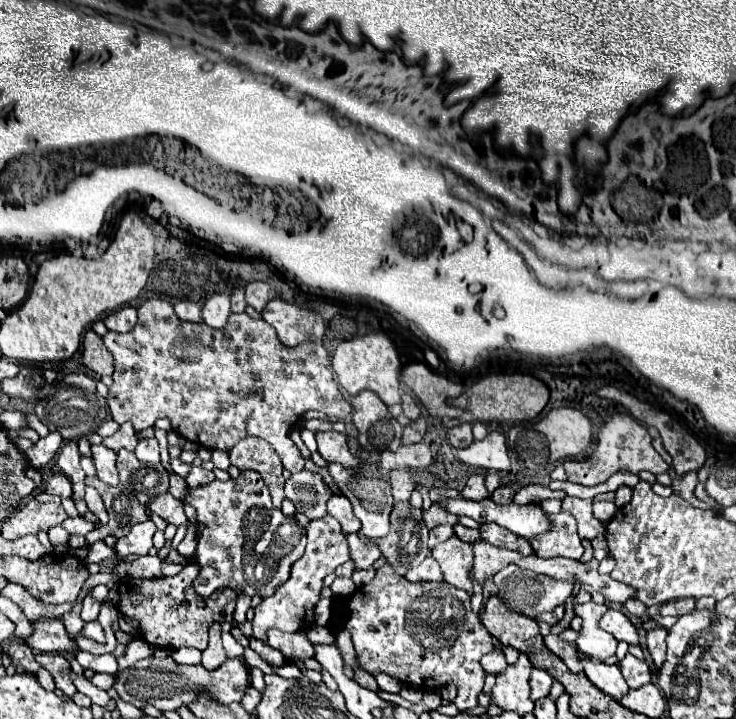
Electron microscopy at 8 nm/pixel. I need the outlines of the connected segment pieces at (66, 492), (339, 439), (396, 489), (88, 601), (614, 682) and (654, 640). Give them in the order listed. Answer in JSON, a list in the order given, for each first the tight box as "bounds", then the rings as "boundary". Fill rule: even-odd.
[{"bounds":[44,473,72,497],"boundary":[[[54,473],[48,477],[46,485],[44,485],[44,491],[50,493],[50,495],[58,495],[58,497],[72,497],[72,483],[68,481],[66,475],[62,473]]]},{"bounds":[316,431,358,469],"boundary":[[[336,431],[316,433],[316,441],[318,441],[318,453],[328,463],[340,463],[344,469],[358,467],[358,459],[348,451],[344,433],[336,433]]]},{"bounds":[390,469,414,501],"boundary":[[[398,469],[398,471],[390,473],[390,485],[392,485],[394,501],[408,501],[412,491],[414,491],[412,475],[408,471],[404,471],[404,469]]]},{"bounds":[80,595,100,621],"boundary":[[[86,595],[86,599],[82,601],[82,613],[80,613],[82,621],[94,621],[98,617],[98,611],[100,611],[100,603],[94,597]]]},{"bounds":[582,659,630,701],"boundary":[[[584,659],[582,665],[584,665],[586,677],[600,691],[604,691],[606,695],[610,695],[612,699],[620,701],[630,691],[630,687],[626,685],[626,679],[622,677],[618,665],[606,665],[602,661],[590,661],[590,659]]]},{"bounds":[646,629,668,669],"boundary":[[[652,629],[652,631],[648,631],[648,637],[646,637],[648,651],[658,669],[662,667],[662,661],[666,657],[666,633],[668,633],[666,629]]]}]

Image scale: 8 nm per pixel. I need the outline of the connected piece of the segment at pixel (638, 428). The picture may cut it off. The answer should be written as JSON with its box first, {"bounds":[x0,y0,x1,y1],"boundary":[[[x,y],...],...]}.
{"bounds":[564,413,668,485],"boundary":[[[616,413],[614,417],[610,417],[606,421],[606,425],[598,431],[598,447],[596,451],[586,457],[586,459],[566,459],[564,461],[564,469],[566,469],[566,479],[572,483],[580,483],[580,485],[600,485],[604,483],[610,475],[618,473],[618,471],[630,471],[630,473],[640,473],[640,471],[650,471],[654,475],[668,471],[666,461],[656,453],[656,449],[652,447],[652,437],[648,433],[648,429],[634,421],[634,417],[626,415],[626,413]]]}

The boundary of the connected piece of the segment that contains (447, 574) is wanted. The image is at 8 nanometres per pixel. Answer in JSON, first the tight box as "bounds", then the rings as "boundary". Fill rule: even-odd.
{"bounds":[432,535,474,595],"boundary":[[[452,535],[448,541],[440,543],[432,551],[432,557],[440,563],[446,583],[450,583],[458,589],[464,589],[466,593],[470,591],[474,595],[472,581],[470,581],[470,573],[474,569],[474,553],[472,553],[470,543]]]}

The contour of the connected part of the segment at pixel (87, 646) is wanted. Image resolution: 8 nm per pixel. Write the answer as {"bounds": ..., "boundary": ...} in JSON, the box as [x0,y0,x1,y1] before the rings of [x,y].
{"bounds":[78,635,108,655],"boundary":[[[78,635],[78,645],[80,645],[80,649],[84,649],[88,653],[94,653],[94,655],[102,655],[102,653],[108,651],[106,645],[100,645],[94,639],[86,639],[86,637],[80,637],[80,635]]]}

